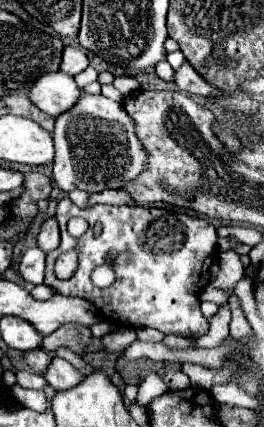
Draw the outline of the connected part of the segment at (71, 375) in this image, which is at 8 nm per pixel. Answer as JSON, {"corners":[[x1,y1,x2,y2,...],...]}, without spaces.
{"corners":[[53,356,53,364,49,364,49,372,45,372,45,380,55,390,67,390,67,388,73,388,75,384,79,384,83,380,83,376,67,360]]}

